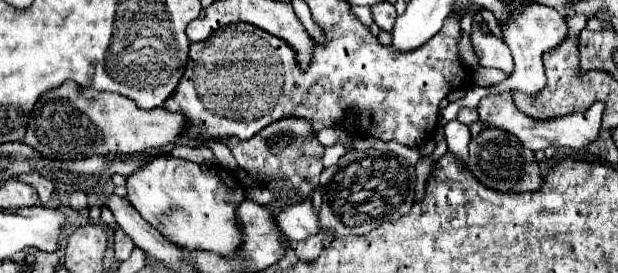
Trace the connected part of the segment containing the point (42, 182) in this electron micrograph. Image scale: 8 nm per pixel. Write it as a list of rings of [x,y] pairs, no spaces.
[[[26,172],[26,174],[18,174],[18,180],[20,182],[28,182],[32,184],[36,190],[38,190],[38,196],[40,196],[40,202],[48,202],[50,196],[54,194],[54,184],[50,180],[46,180],[44,176],[40,176],[38,172]]]

